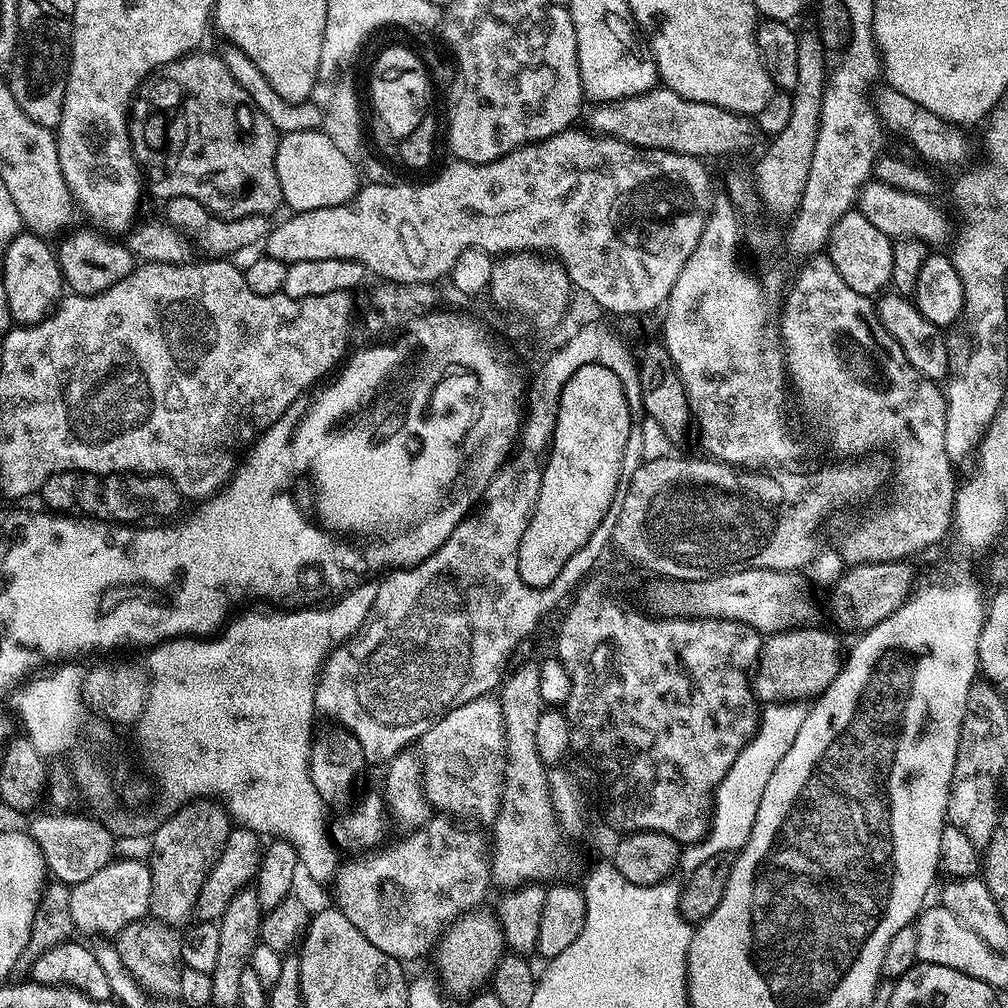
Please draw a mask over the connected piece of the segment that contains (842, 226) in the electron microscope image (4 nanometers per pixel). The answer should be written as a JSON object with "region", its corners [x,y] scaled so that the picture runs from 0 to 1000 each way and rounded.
{"region":[[[851,208],[837,210],[825,225],[819,253],[827,260],[827,268],[835,272],[835,280],[851,292],[868,295],[882,285],[885,276],[886,239],[871,224],[866,224]]]}

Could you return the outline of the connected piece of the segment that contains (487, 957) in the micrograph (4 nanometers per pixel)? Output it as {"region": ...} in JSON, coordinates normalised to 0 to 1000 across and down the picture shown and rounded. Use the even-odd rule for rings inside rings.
{"region":[[[469,903],[459,906],[450,913],[439,926],[431,942],[433,944],[434,969],[439,981],[449,989],[467,989],[477,983],[487,973],[502,944],[500,923],[493,908],[481,903]]]}

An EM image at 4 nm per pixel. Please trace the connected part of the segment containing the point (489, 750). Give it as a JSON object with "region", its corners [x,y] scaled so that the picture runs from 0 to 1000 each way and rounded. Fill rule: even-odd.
{"region":[[[487,689],[475,690],[472,694],[462,696],[462,700],[454,700],[443,706],[434,718],[427,720],[427,724],[423,724],[417,731],[415,753],[419,763],[421,787],[425,789],[425,795],[434,807],[443,808],[457,814],[473,813],[481,819],[492,816],[492,809],[496,806],[496,787],[500,777],[501,755],[500,713],[495,693]]]}

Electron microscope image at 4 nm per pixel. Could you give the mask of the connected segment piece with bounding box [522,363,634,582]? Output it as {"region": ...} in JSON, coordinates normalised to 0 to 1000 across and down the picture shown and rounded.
{"region":[[[596,360],[577,363],[560,383],[549,433],[550,438],[554,438],[550,456],[540,476],[534,510],[518,540],[518,567],[522,575],[532,577],[540,575],[540,569],[536,569],[536,565],[532,563],[534,554],[538,554],[538,550],[534,550],[538,548],[538,540],[554,540],[554,534],[562,534],[562,530],[571,530],[571,546],[576,546],[600,514],[610,487],[613,486],[614,476],[618,473],[618,451],[621,450],[622,437],[629,428],[627,405],[623,402],[619,383],[621,383],[620,378],[610,364],[603,365]]]}

